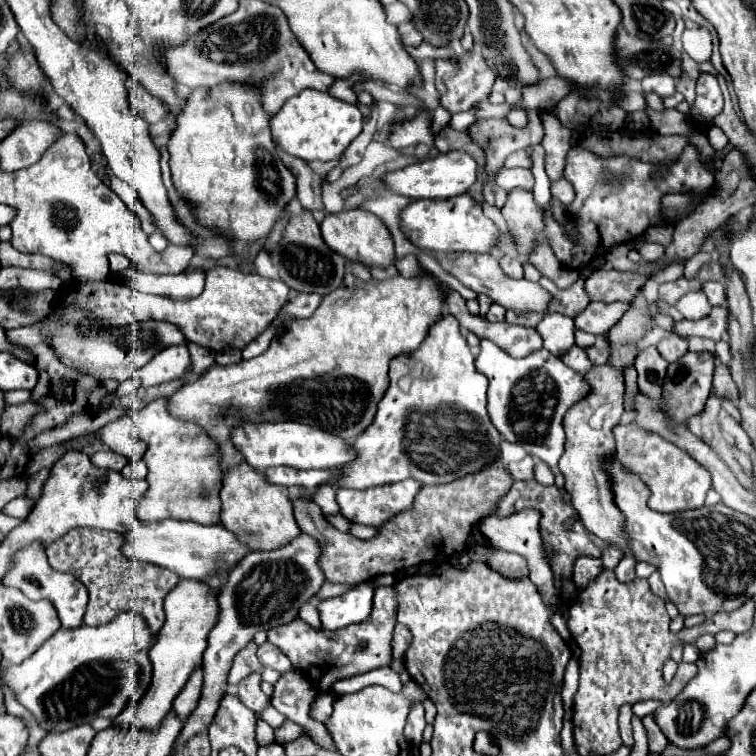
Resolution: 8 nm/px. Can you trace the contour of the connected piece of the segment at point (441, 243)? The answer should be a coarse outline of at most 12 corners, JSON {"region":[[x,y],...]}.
{"region":[[468,195],[416,199],[400,229],[432,253],[490,253],[498,227]]}

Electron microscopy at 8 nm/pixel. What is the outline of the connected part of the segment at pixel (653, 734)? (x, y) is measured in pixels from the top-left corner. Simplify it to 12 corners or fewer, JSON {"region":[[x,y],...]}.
{"region":[[654,715],[642,719],[648,731],[650,755],[666,749],[664,733],[654,721]]}

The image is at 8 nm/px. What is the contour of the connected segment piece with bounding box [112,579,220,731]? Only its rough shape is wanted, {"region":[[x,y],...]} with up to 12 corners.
{"region":[[178,581],[148,653],[152,685],[116,727],[156,731],[202,665],[220,605]]}

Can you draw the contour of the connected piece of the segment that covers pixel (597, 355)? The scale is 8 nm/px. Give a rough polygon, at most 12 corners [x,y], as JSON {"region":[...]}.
{"region":[[584,347],[594,365],[608,361],[608,349]]}

